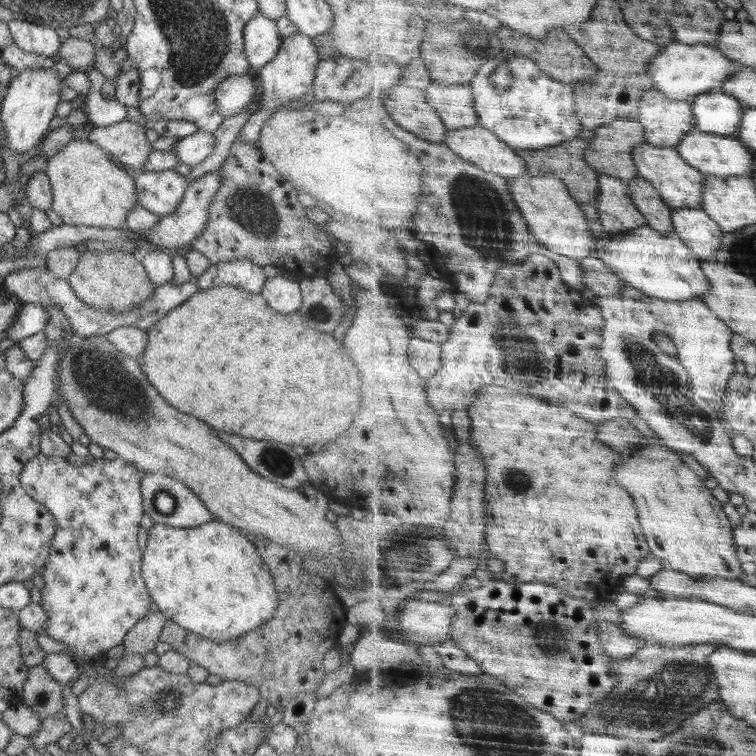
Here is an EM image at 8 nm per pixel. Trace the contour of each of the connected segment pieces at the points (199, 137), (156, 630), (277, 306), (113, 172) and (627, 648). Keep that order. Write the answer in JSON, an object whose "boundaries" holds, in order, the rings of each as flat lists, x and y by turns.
{"boundaries":[[[198,130,190,136,179,139,174,145,174,151,178,155,178,162,194,167,214,152,214,144,216,144,214,133]],[[149,610,144,618,140,619,140,622,126,633,123,640,124,654,128,656,138,653,145,656,148,652,154,651,167,619,168,616,162,611]],[[282,274,266,279,261,296,270,309,280,314,296,313,302,305,298,278,286,278]],[[74,139,56,154,48,157,44,173,52,185,52,206,62,223,92,228,125,228,126,216,132,206,138,206,136,181,124,169,116,166,110,156,96,143]],[[600,620,600,638,603,639,607,652,615,659,632,658,648,645,638,635,628,633,624,627,606,620]]]}

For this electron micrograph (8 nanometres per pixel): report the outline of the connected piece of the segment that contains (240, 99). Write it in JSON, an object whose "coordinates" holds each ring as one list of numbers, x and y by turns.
{"coordinates":[[232,74,216,87,217,112,223,117,240,114,244,108,255,104,258,94,259,87,252,77]]}

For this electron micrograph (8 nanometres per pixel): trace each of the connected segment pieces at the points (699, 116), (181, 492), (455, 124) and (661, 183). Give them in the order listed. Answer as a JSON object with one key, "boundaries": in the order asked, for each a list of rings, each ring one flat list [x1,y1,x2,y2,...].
{"boundaries":[[[723,90,700,94,692,105,695,106,696,128,714,134,737,135,740,126,743,125,744,114,747,113,745,103,734,95,725,93]],[[146,471,140,482,140,490,143,498,142,509,152,518,153,524,168,524,174,528,194,528,213,520,213,514,185,484,166,474]],[[438,81,432,83,427,91,429,101,439,110,449,130,473,127,480,123,475,90,471,84,448,85]],[[644,143,635,148,635,159,641,176,656,185,656,189,663,194,664,201,670,206,677,209,701,208,703,206,708,175,688,163,678,147,662,147,652,143]]]}

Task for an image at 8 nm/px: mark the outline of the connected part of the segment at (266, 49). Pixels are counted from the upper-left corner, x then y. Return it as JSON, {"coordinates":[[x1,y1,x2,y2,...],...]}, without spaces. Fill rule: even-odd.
{"coordinates":[[258,14,248,21,244,28,244,53,251,66,261,67,272,60,283,37,275,22,267,16]]}

